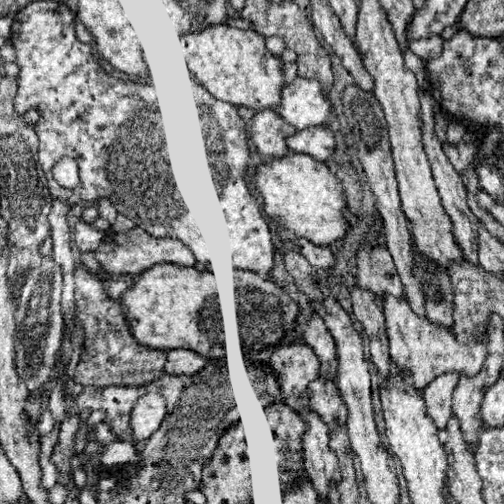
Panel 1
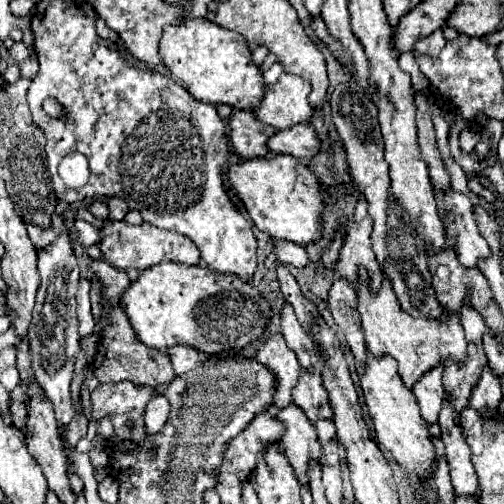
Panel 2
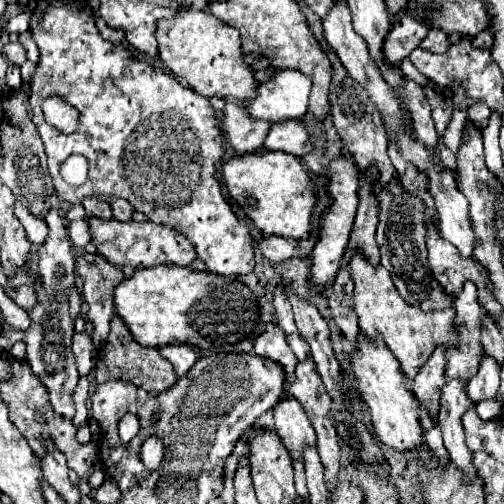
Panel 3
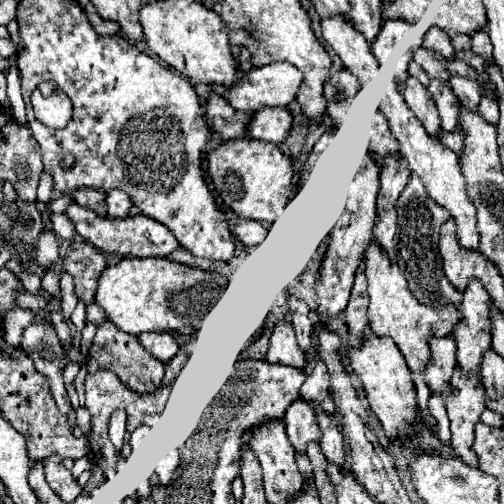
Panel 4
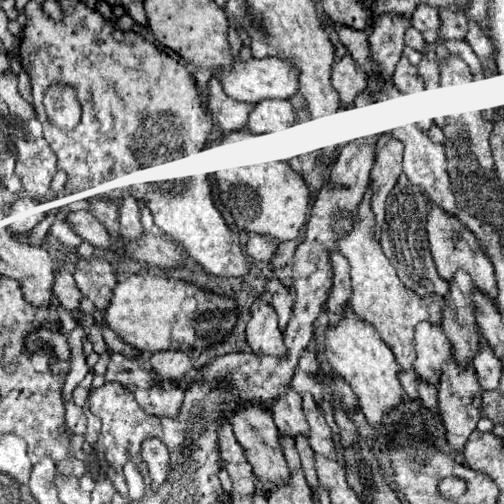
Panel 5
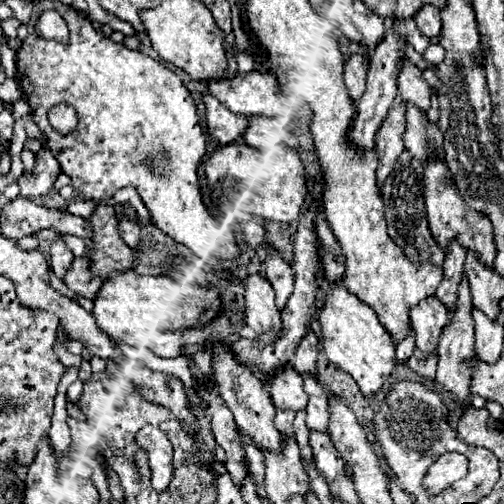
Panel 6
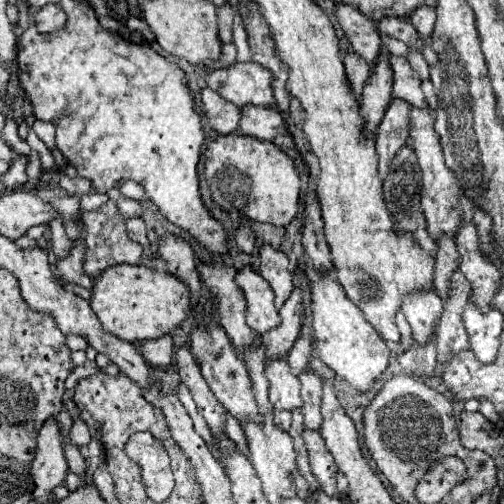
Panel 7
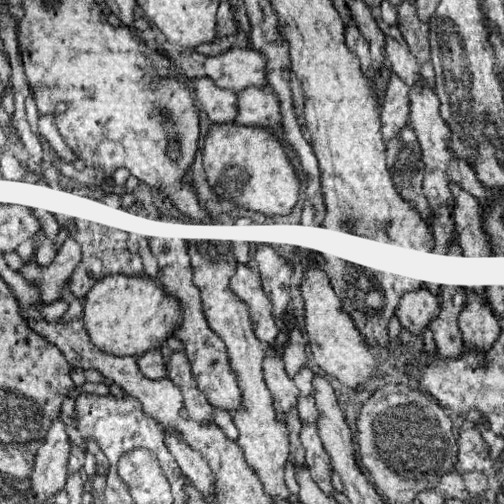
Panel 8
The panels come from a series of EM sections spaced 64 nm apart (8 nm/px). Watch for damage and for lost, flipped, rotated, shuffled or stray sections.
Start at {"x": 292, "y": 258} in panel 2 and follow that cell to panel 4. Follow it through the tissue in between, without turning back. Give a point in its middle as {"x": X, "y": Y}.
{"x": 252, "y": 234}

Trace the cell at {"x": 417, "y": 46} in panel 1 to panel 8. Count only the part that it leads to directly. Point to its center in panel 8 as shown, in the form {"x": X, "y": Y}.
{"x": 425, "y": 4}

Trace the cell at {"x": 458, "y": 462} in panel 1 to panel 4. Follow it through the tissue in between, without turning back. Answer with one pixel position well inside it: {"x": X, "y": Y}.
{"x": 466, "y": 404}

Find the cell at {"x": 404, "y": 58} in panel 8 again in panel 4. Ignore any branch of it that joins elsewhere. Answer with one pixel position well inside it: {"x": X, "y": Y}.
{"x": 417, "y": 95}

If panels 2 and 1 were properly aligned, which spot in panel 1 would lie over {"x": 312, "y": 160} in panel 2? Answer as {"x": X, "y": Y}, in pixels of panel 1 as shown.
{"x": 324, "y": 157}

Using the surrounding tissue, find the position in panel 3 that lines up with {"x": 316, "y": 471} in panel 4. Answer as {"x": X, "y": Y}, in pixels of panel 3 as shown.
{"x": 307, "y": 464}

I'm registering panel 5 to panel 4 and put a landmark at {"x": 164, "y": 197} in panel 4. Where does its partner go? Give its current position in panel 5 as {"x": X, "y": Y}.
{"x": 177, "y": 212}

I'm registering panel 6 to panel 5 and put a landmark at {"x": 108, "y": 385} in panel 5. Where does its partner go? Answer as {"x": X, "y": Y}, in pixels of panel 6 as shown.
{"x": 106, "y": 384}

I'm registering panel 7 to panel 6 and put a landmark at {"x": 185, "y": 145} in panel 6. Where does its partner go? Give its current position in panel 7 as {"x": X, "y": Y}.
{"x": 188, "y": 139}

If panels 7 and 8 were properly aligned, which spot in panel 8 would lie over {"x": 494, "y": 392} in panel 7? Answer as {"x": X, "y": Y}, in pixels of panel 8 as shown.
{"x": 491, "y": 409}

